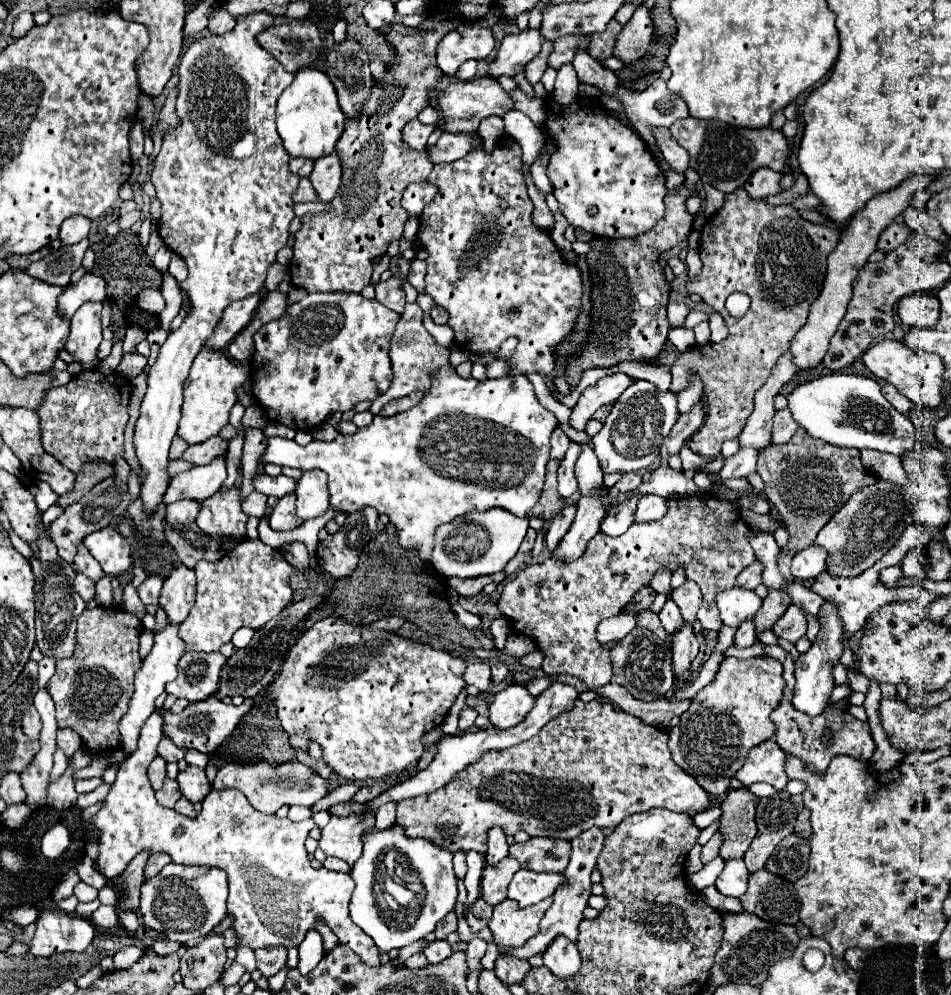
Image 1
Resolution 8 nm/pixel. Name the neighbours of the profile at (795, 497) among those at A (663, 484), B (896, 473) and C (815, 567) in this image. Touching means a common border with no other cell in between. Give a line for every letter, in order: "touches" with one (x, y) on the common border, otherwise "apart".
A: apart
B: touches (865, 466)
C: touches (793, 558)

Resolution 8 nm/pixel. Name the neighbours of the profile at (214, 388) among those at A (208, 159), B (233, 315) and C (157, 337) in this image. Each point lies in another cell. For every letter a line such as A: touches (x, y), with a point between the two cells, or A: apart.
A: touches (182, 389)
B: touches (212, 349)
C: apart

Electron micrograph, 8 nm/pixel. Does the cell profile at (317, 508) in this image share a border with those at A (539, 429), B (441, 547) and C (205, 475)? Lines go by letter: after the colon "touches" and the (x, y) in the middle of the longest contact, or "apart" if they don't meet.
A: touches (326, 478)
B: apart
C: apart

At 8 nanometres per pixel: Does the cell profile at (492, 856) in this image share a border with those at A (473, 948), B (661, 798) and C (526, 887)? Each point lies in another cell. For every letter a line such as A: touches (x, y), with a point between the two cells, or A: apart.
A: apart
B: touches (486, 835)
C: apart

